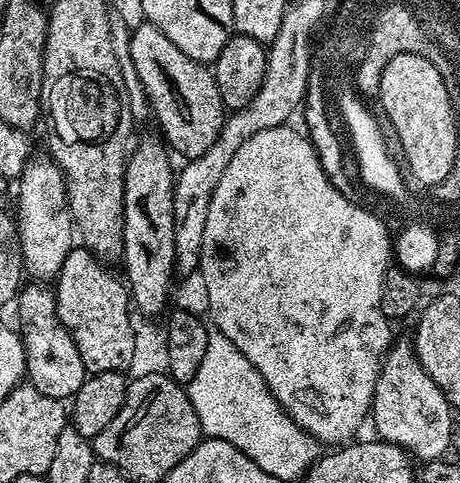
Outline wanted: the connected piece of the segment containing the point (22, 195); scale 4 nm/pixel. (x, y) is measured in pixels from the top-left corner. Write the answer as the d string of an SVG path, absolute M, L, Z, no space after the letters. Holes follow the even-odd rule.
M32 157L17 178L16 229L22 249L26 274L37 281L47 281L58 276L65 255L73 247L75 229L67 207L66 178L52 158ZM33 276L33 277L31 277Z

